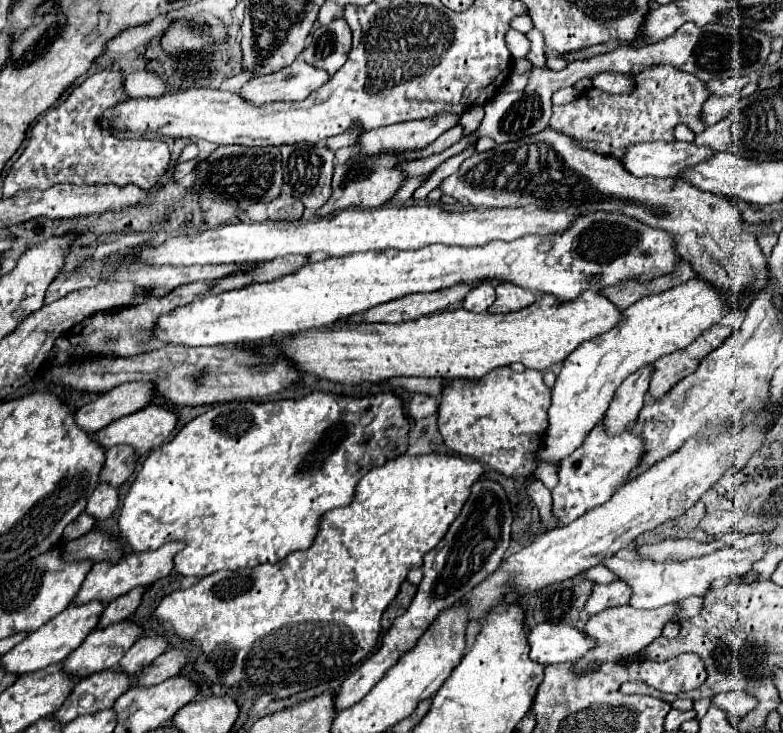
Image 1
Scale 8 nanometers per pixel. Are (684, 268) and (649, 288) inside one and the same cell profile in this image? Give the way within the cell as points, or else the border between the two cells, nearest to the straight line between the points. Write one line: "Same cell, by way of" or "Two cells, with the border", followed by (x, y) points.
Same cell, by way of (670, 283)

